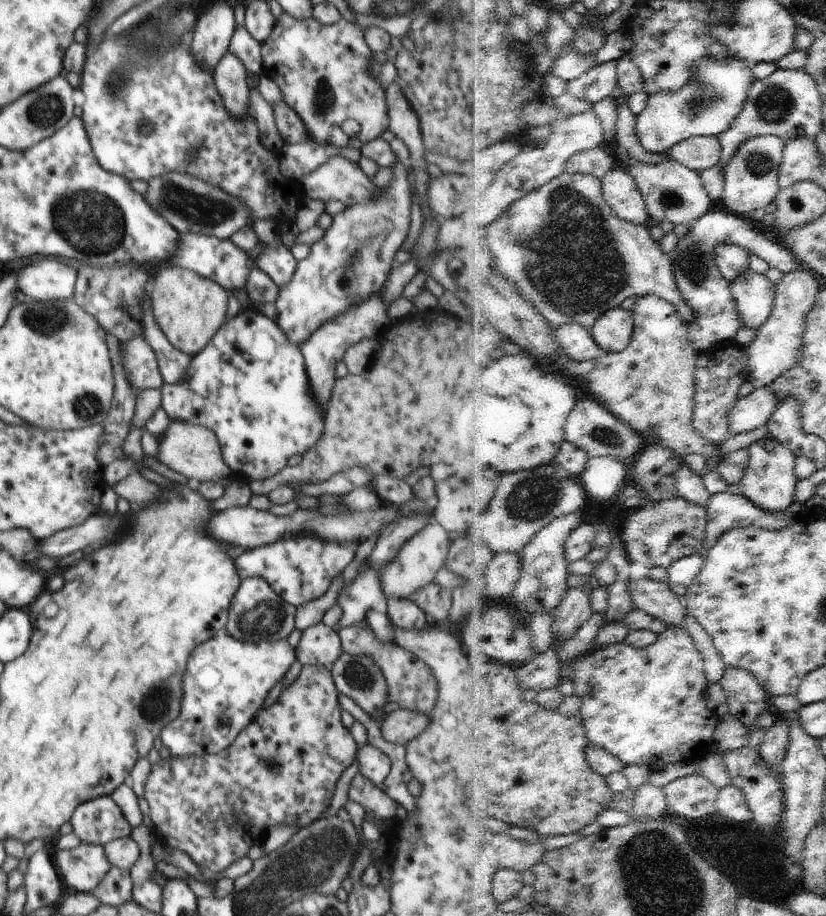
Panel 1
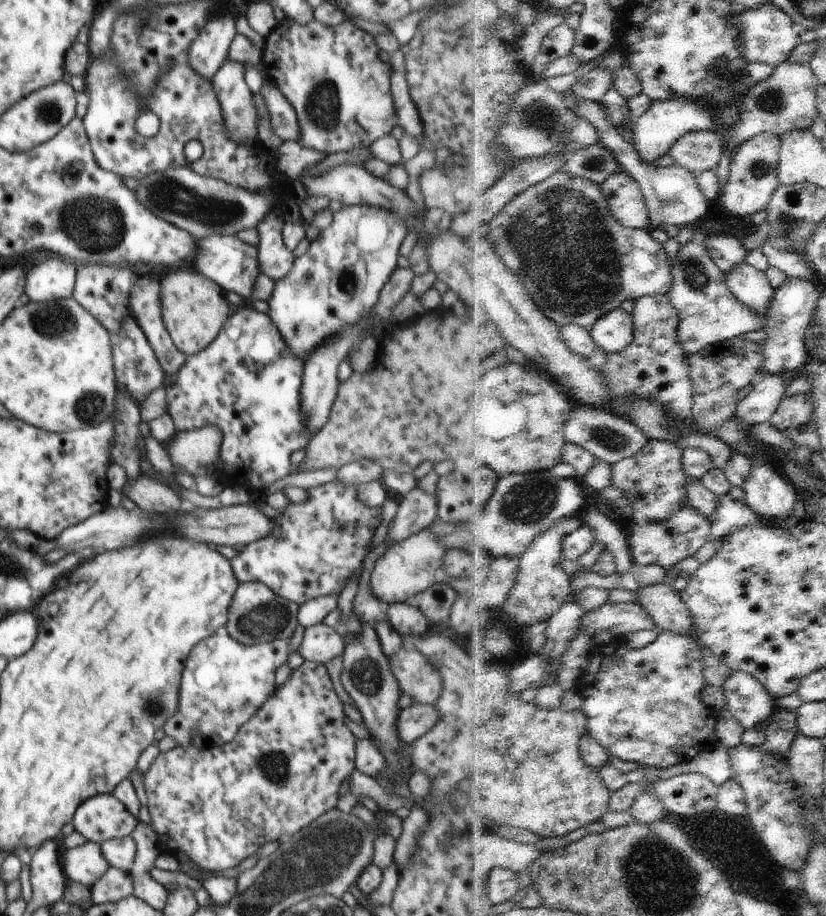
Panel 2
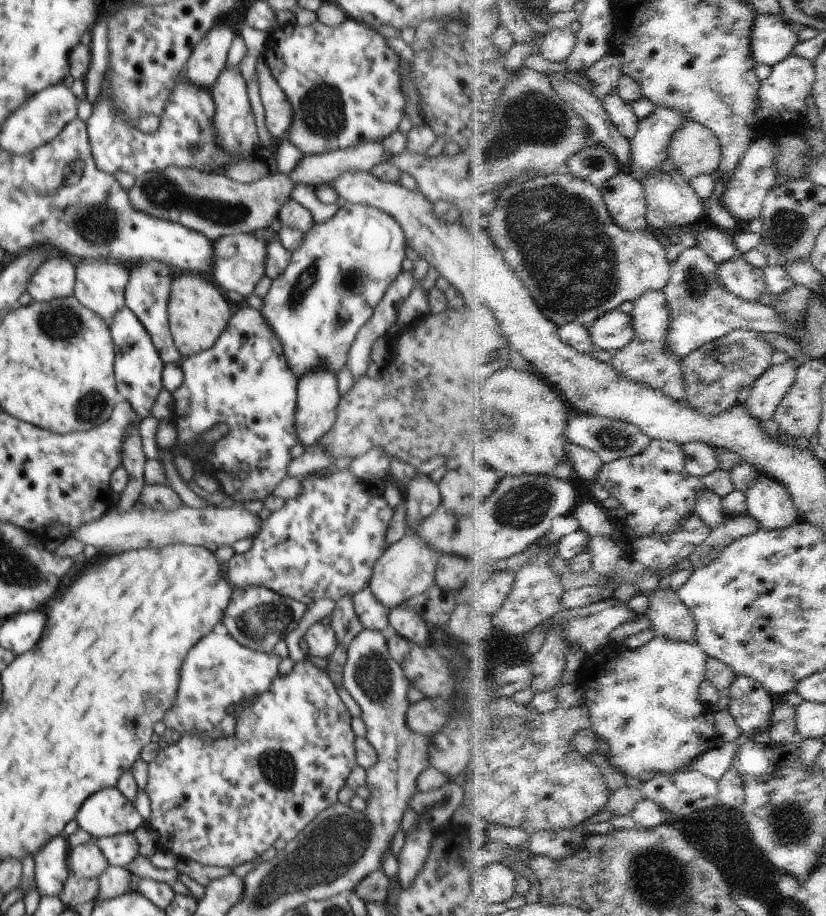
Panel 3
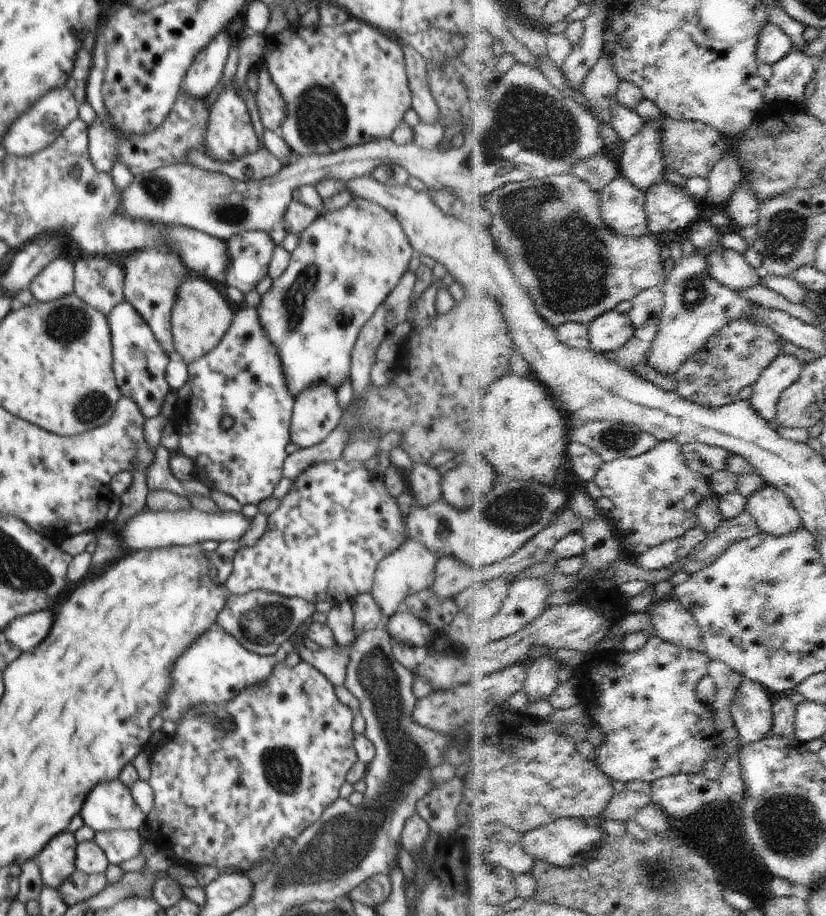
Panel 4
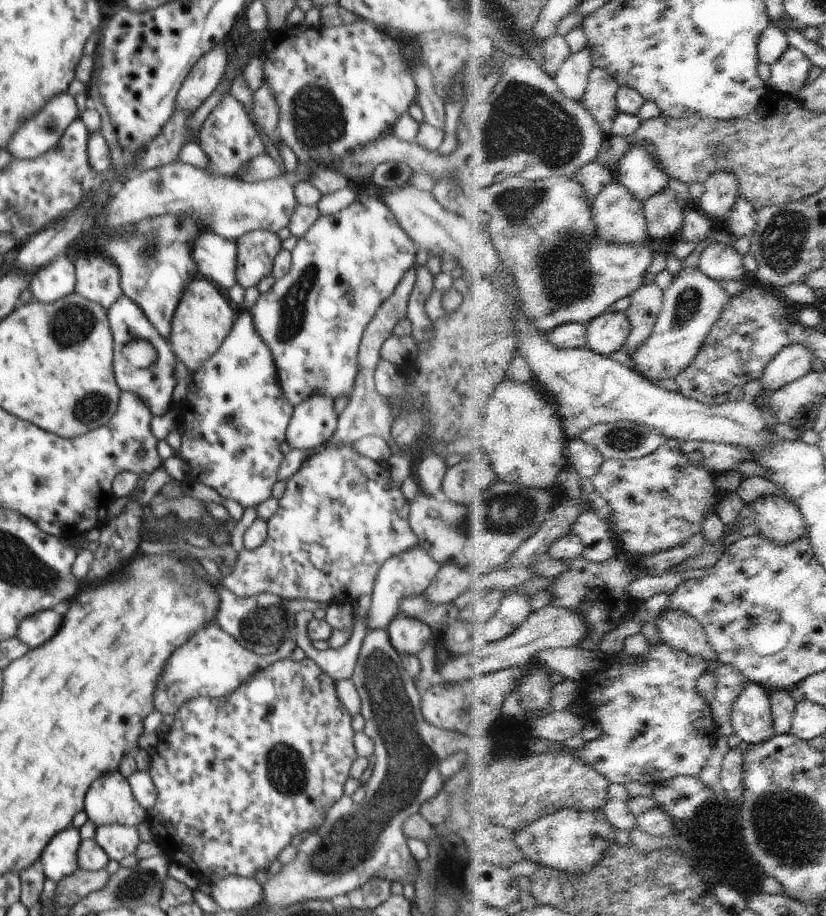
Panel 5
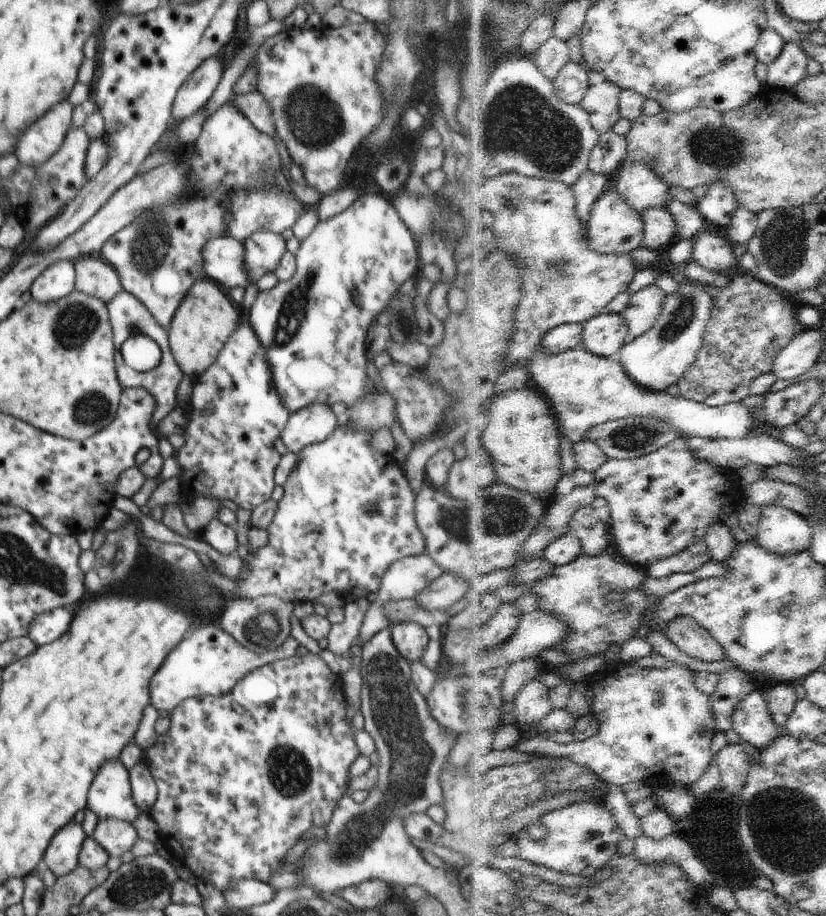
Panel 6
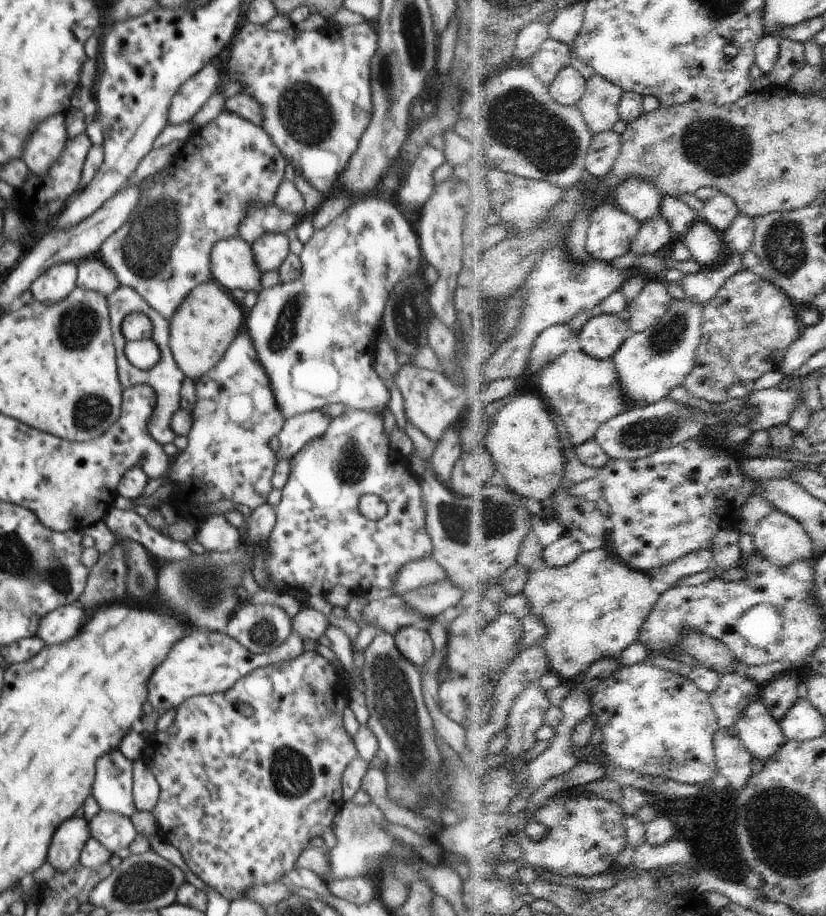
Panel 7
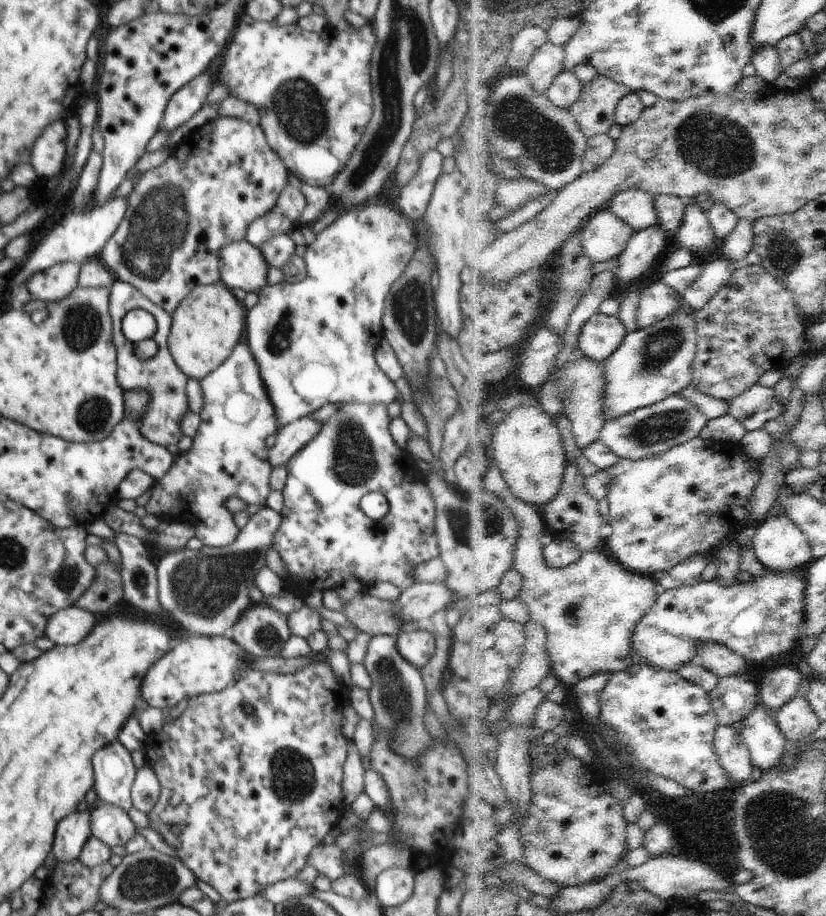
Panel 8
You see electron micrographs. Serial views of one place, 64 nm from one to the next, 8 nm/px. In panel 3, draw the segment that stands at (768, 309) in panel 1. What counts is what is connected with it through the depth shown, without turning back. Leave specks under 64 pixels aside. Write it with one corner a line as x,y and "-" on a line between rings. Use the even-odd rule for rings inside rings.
743,256
719,265
719,276
732,293
750,303
760,303
764,294
772,293
765,270
753,266

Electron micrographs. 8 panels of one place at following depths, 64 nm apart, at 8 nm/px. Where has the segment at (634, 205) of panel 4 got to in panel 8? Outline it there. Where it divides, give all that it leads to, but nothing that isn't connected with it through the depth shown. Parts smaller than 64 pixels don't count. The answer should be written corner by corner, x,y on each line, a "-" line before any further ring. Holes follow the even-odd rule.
607,207
598,211
584,228
584,254
592,262
620,258
636,234
636,230
626,220
622,220

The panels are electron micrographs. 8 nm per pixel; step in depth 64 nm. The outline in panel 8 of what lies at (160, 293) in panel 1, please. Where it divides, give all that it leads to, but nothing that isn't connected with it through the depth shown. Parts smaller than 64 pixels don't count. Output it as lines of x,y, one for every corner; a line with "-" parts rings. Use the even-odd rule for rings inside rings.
221,282
193,288
171,314
168,346
174,362
187,378
202,380
216,370
240,342
244,330
242,302

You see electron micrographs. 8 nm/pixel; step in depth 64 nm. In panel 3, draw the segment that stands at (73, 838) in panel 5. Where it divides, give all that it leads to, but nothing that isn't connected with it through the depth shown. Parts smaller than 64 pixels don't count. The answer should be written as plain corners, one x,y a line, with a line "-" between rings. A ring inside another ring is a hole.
61,834
33,856
33,878
40,898
59,897
62,893
69,876
69,850
68,838

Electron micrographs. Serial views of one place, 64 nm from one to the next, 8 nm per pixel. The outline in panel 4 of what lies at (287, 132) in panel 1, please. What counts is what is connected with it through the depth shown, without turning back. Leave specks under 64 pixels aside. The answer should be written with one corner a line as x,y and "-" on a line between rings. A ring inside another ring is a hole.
256,62
255,65
258,68
259,84
255,94
255,102
260,120
266,130
280,135
282,122
286,120
286,102
272,82
264,62

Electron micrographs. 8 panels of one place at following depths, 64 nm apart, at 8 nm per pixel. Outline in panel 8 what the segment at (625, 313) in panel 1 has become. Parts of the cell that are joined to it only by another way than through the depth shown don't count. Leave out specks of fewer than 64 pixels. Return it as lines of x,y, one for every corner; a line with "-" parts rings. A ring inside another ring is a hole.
596,313
584,325
579,346
590,358
602,363
620,350
630,334
618,315

